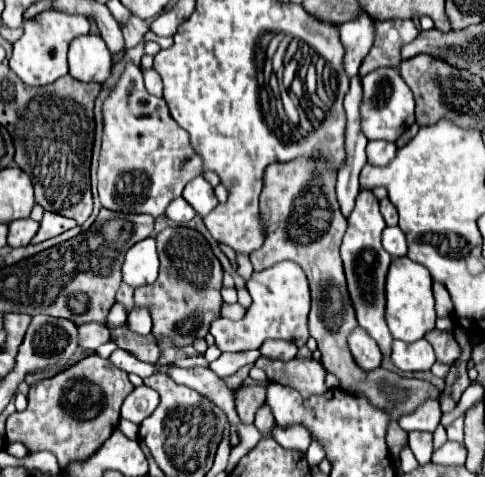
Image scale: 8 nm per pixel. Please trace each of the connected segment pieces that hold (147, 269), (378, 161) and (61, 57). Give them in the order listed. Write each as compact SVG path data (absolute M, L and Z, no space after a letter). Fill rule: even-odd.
M148 237L136 243L134 247L130 247L130 251L126 253L126 259L122 265L122 277L126 285L136 289L136 287L154 283L158 277L158 269L160 269L160 263L158 263L156 239Z
M370 141L366 147L366 155L368 155L368 163L372 163L374 167L384 167L388 165L394 157L396 157L396 145L388 143L388 141Z
M42 11L34 19L24 21L22 29L24 29L22 37L14 43L14 51L10 57L10 69L26 85L48 85L68 73L68 61L66 61L68 45L72 43L72 39L86 35L90 31L90 21L80 15Z

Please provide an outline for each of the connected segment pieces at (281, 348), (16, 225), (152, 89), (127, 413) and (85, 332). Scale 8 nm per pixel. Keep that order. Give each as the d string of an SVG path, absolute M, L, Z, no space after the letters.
M264 341L264 345L260 347L260 353L268 359L282 359L288 361L292 357L296 357L298 347L292 341Z
M20 219L20 221L12 221L8 231L8 245L10 247L26 247L30 245L32 237L38 233L38 223L32 219Z
M154 69L142 71L142 73L144 73L144 85L146 85L148 93L154 95L154 97L162 97L162 81L160 81L160 75Z
M146 385L136 387L122 405L122 419L142 423L158 407L158 393Z
M100 323L80 325L80 347L88 351L96 351L106 341L110 341L110 329L106 325Z

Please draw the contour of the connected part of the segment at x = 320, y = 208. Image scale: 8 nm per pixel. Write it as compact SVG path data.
M320 155L298 157L288 163L270 163L264 171L264 189L260 195L264 245L250 253L254 271L262 271L278 261L296 261L308 281L312 291L312 311L310 311L310 335L318 341L318 351L322 353L322 365L328 373L340 379L340 389L356 395L366 395L376 407L386 409L392 415L386 443L394 459L408 445L406 431L400 429L396 419L404 413L412 413L426 397L438 397L438 389L420 379L406 379L382 367L374 371L362 371L348 349L348 335L356 329L356 317L352 301L346 291L346 279L340 259L340 245L346 231L346 217L340 213L336 201L336 169L328 165L328 159Z

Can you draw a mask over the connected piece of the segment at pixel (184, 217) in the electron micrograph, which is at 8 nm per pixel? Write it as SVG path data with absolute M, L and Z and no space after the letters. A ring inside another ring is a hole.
M184 197L174 199L168 209L166 209L166 217L176 221L176 223L186 223L196 215L196 211L192 209L192 205L188 205L188 201L184 201Z

